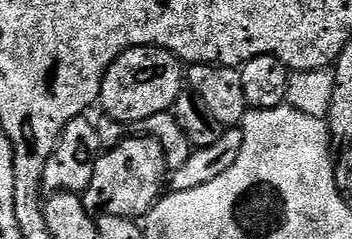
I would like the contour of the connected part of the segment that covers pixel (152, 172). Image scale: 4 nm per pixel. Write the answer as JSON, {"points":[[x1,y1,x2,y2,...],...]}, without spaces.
{"points":[[135,136,126,138,120,144,103,149,97,160,94,161,94,171,92,172,92,184,83,190,80,197,84,208,93,214,95,219,104,216,124,216,135,220,145,219,151,208,158,203,159,198,164,193,164,185,168,182,168,171,166,169,166,157,164,148,156,141,155,138,145,136]]}

